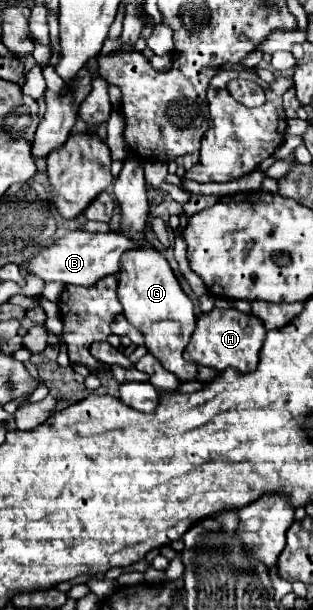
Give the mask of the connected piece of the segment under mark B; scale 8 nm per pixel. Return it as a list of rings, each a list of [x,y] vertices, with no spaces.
[[[114,230],[110,232],[68,232],[66,236],[54,240],[50,246],[46,246],[38,256],[34,256],[28,262],[28,272],[42,278],[44,282],[62,282],[62,284],[76,284],[76,286],[92,286],[100,278],[108,274],[118,274],[120,256],[134,248],[134,242],[126,238],[124,234],[118,234]]]

